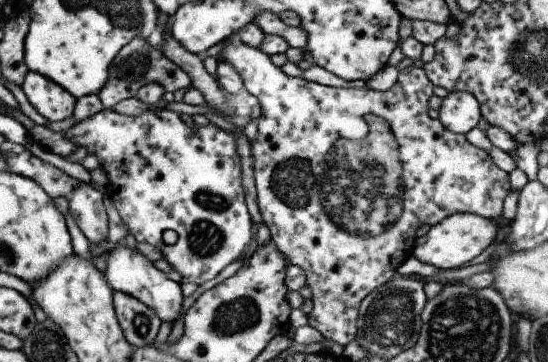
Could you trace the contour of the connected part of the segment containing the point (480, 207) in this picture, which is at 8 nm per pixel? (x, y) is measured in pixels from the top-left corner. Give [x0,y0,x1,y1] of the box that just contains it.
[217,41,509,344]

